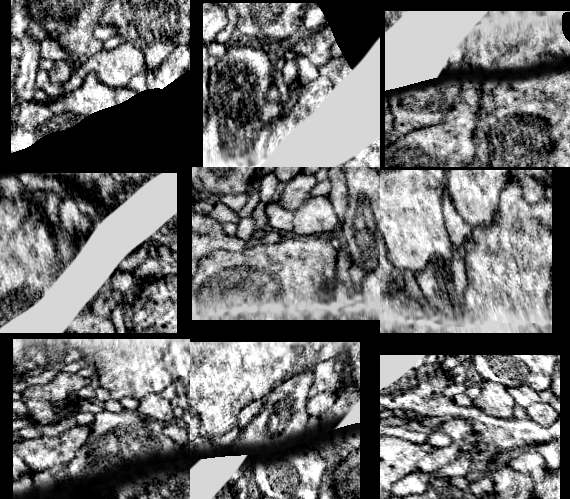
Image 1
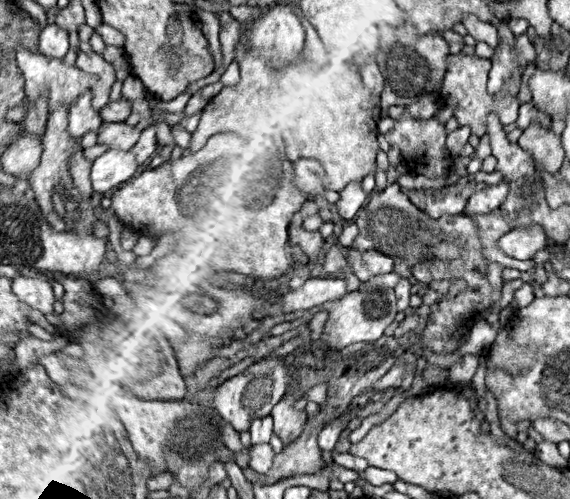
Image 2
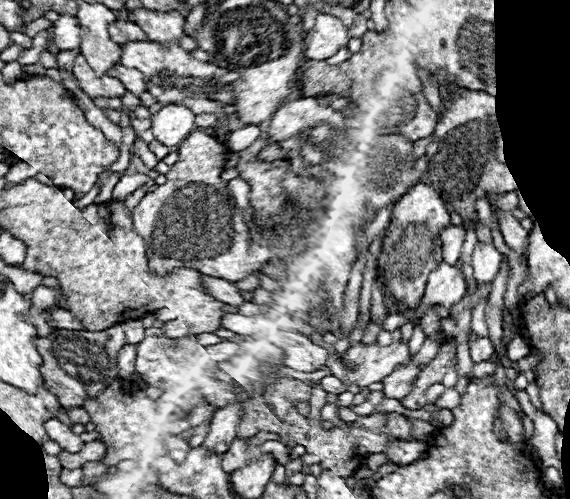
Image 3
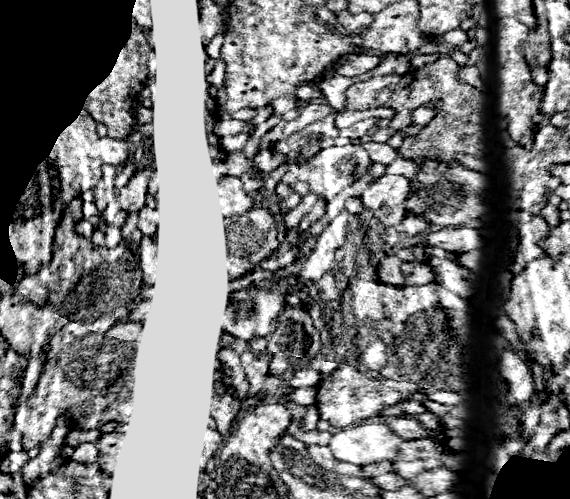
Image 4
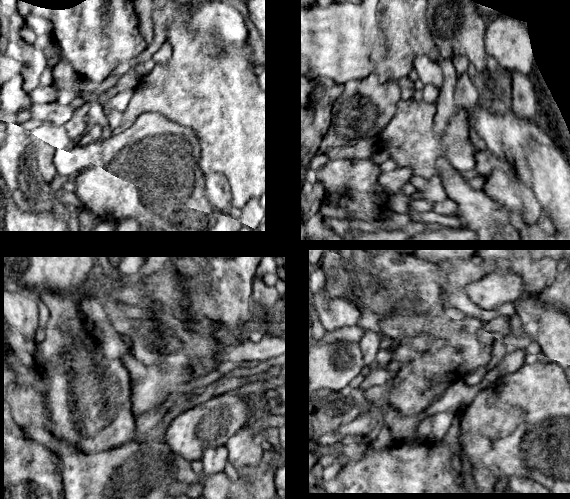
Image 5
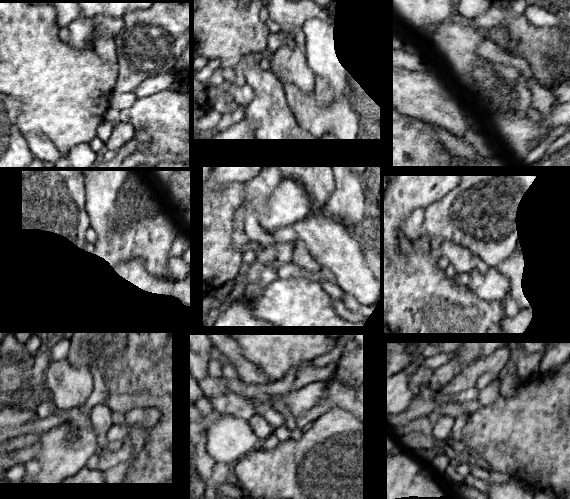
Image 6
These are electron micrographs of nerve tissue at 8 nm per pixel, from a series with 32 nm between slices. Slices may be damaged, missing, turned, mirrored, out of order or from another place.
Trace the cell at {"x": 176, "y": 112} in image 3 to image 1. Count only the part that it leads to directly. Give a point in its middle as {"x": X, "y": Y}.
{"x": 315, "y": 216}

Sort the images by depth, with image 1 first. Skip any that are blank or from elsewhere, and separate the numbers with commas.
1, 2, 5, 4, 6, 3

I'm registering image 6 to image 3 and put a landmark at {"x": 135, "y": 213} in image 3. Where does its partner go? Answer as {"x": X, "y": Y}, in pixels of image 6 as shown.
{"x": 338, "y": 411}

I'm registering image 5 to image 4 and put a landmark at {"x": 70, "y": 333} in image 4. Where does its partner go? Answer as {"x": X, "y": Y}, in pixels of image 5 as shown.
{"x": 101, "y": 442}

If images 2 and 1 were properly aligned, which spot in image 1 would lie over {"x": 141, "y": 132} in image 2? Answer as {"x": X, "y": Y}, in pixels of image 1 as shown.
{"x": 275, "y": 203}

